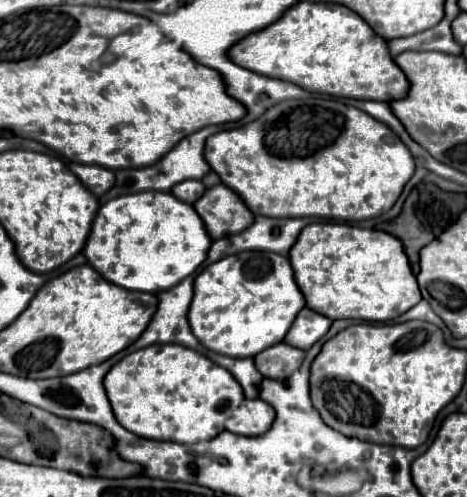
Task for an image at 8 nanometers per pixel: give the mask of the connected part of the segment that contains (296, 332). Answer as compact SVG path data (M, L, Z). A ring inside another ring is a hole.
M305 307L299 311L293 327L285 335L285 343L297 349L309 349L329 331L329 327L331 327L331 319Z

